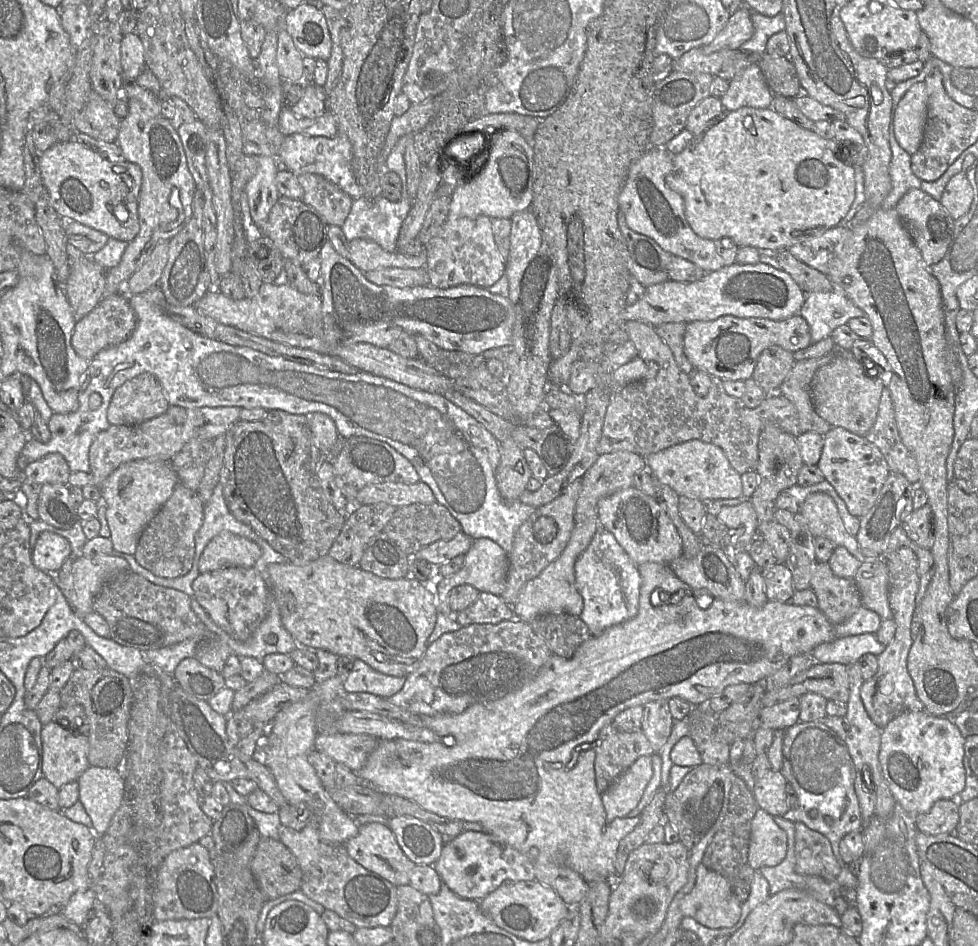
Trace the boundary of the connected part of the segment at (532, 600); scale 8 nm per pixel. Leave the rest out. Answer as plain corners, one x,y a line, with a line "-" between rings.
595,510
595,515
588,517
583,523
575,524
571,538
559,558
551,562
537,577
527,583
517,603
511,607
515,618
528,623
536,617
547,613
581,615
584,608
584,600
575,583
575,563
589,546
599,528
597,510

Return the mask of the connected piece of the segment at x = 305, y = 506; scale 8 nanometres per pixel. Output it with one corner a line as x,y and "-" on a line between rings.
268,410
267,415
258,421
238,420
224,434
225,452
223,465
220,471
220,484
228,509
240,522
249,526
257,535
264,539
276,552
283,555
288,562
295,565
303,565
317,560
328,554
332,544
340,534
344,523
345,515
337,510
327,499
318,480
316,471
319,463
325,459
322,452
315,446
311,430
308,424
307,415
291,414
282,410

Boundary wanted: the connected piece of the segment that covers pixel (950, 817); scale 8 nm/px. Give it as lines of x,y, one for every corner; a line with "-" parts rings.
953,799
937,801
931,810
915,816
918,830
927,835
953,834
959,823
959,809

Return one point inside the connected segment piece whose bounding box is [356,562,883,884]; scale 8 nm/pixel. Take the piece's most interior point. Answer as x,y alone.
523,766

